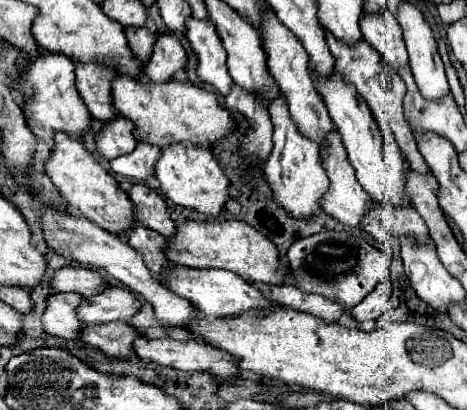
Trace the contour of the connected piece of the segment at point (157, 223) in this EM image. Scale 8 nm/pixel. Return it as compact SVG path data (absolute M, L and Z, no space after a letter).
M137 183L127 189L127 195L135 203L135 213L143 227L155 229L165 237L175 235L175 223L169 217L167 201L159 193L149 189L145 183Z

